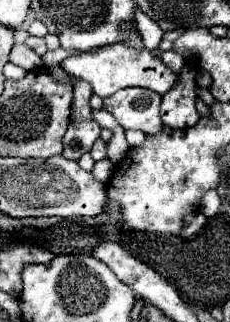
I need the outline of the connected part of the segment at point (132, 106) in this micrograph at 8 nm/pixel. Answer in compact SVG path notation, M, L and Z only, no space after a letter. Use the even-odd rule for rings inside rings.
M130 87L106 97L104 109L110 111L124 129L158 135L164 129L164 123L160 119L160 101L162 97L158 93L142 87Z

